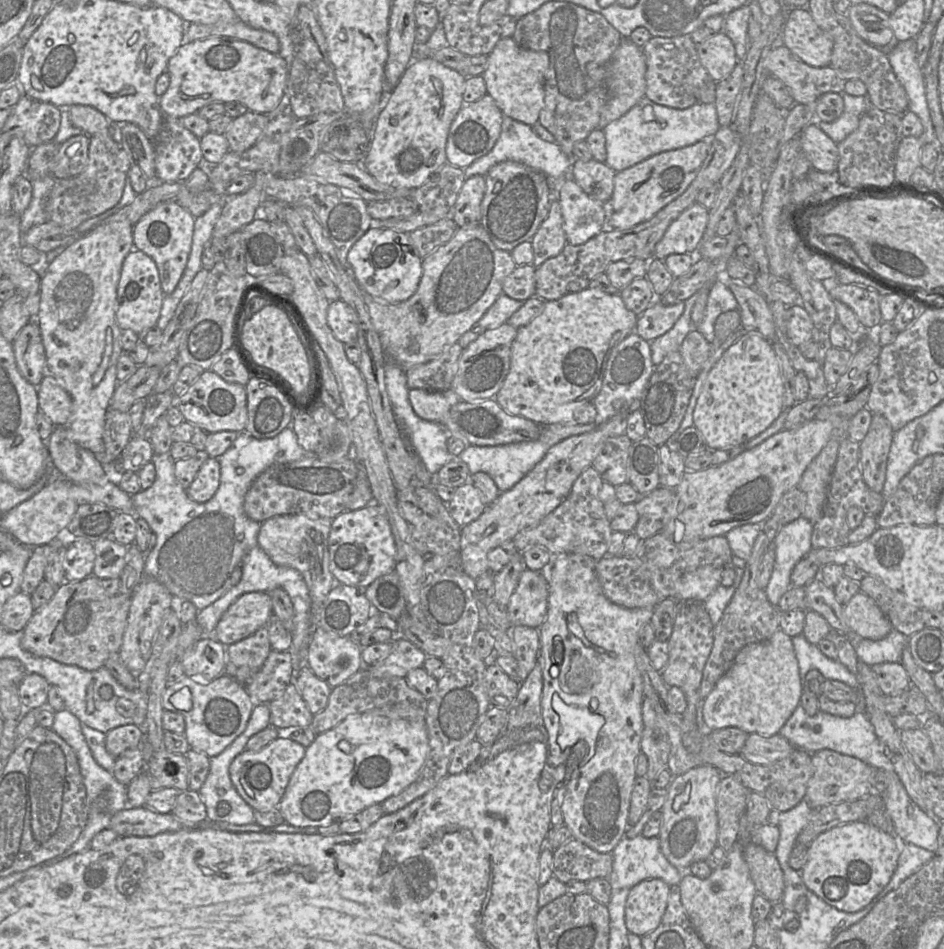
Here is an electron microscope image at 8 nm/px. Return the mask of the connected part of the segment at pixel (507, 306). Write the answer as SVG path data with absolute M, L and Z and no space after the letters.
M502 293L484 315L460 337L458 343L462 348L466 348L486 330L495 329L508 321L523 304L524 301L510 298Z

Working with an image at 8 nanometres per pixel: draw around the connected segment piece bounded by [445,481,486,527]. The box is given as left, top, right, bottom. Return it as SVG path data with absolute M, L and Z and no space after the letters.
M470 481L455 488L452 500L445 504L451 517L460 527L476 520L486 509L480 491Z

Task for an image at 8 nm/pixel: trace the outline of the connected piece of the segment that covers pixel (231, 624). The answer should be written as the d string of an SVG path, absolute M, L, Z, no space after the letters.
M245 593L222 615L212 636L229 646L267 626L272 616L273 603L269 593Z

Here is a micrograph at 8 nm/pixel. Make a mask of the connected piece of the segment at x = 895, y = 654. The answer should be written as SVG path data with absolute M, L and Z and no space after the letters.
M895 628L880 640L862 638L854 632L844 635L853 644L858 661L869 666L885 662L900 663L909 638Z

